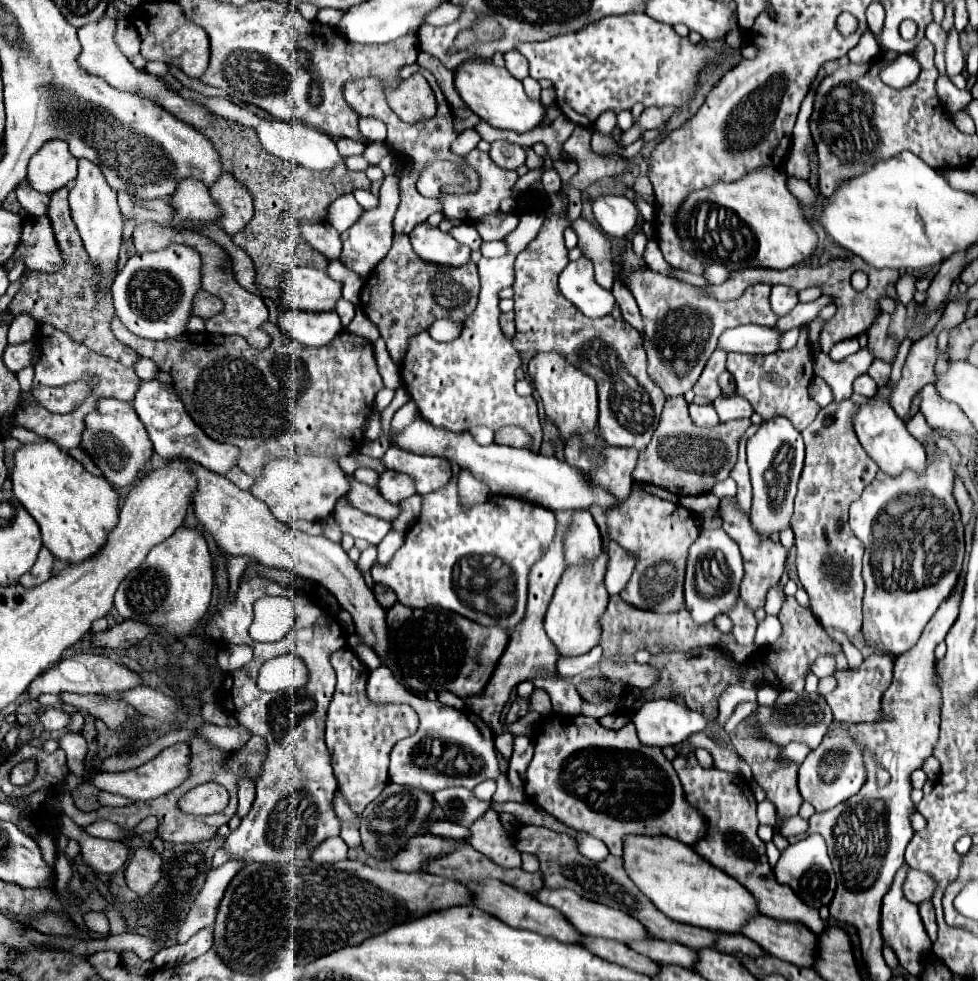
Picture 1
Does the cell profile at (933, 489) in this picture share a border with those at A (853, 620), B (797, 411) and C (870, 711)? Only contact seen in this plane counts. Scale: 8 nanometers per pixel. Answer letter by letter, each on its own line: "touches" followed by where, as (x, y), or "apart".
A: touches (863, 550)
B: apart
C: touches (886, 653)

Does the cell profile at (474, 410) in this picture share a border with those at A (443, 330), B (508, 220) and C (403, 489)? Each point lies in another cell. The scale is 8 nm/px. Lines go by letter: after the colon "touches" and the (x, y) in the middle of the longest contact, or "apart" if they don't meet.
A: touches (445, 341)
B: touches (514, 228)
C: apart

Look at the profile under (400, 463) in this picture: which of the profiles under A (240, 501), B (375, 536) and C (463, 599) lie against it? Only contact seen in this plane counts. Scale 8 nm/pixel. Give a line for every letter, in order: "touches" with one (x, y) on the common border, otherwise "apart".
A: apart
B: apart
C: touches (438, 489)

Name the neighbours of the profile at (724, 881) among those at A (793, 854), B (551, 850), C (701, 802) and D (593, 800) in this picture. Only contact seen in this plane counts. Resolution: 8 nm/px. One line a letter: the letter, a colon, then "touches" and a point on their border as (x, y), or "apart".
A: apart
B: touches (668, 915)
C: touches (731, 876)
D: touches (654, 835)

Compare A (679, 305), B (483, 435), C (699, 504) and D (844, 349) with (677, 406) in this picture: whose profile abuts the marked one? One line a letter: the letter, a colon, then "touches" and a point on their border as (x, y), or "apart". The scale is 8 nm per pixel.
A: touches (674, 396)
B: apart
C: touches (695, 495)
D: apart

